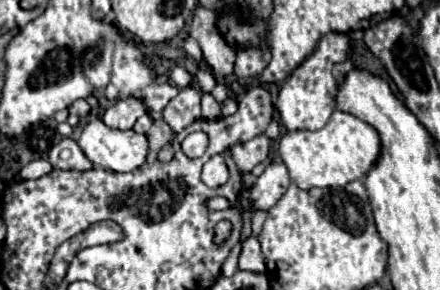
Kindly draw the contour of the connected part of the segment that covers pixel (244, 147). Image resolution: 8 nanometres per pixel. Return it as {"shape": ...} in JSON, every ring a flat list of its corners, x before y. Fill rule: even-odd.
{"shape":[[258,135,252,141,230,147,224,155,230,155,242,173,248,173,252,171,254,165,262,163,268,157,268,149,270,149,270,139,266,135]]}

